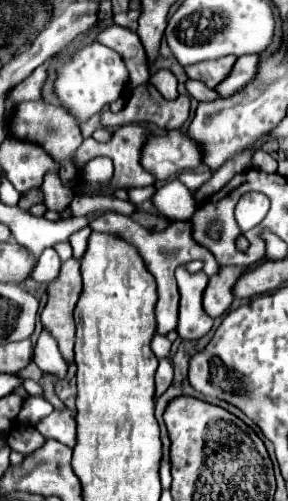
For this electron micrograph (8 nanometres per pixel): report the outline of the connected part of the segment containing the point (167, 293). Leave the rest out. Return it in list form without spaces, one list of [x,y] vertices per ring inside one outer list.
[[[103,212],[105,216],[97,218],[91,222],[91,230],[97,230],[97,232],[107,232],[107,234],[115,234],[117,238],[123,238],[127,240],[129,244],[135,244],[139,248],[139,254],[143,256],[143,262],[147,266],[147,270],[153,274],[155,282],[157,282],[157,304],[155,304],[155,318],[157,318],[157,330],[159,334],[167,334],[171,330],[177,328],[177,308],[179,308],[179,290],[177,290],[177,284],[175,284],[175,268],[177,266],[183,266],[191,260],[201,260],[203,262],[203,272],[207,276],[213,276],[219,272],[219,264],[215,260],[215,256],[199,246],[193,238],[191,238],[191,226],[189,222],[171,222],[171,226],[161,232],[161,234],[155,234],[155,232],[149,232],[145,230],[141,224],[133,222],[131,218],[123,216],[123,214],[117,214],[117,212]]]

